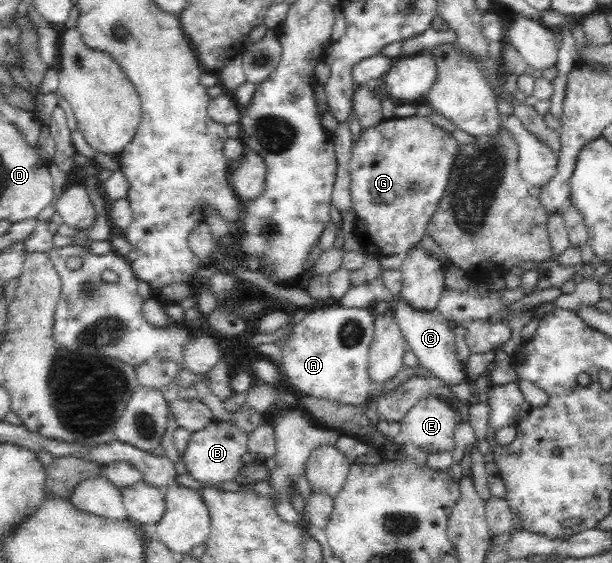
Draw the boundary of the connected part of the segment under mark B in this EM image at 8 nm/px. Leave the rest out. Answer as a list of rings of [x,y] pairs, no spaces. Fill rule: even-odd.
[[[213,421],[210,426],[191,432],[188,443],[181,455],[186,473],[203,483],[206,488],[213,488],[218,492],[218,487],[227,481],[235,481],[240,469],[246,463],[242,457],[248,453],[248,434],[231,421]]]

